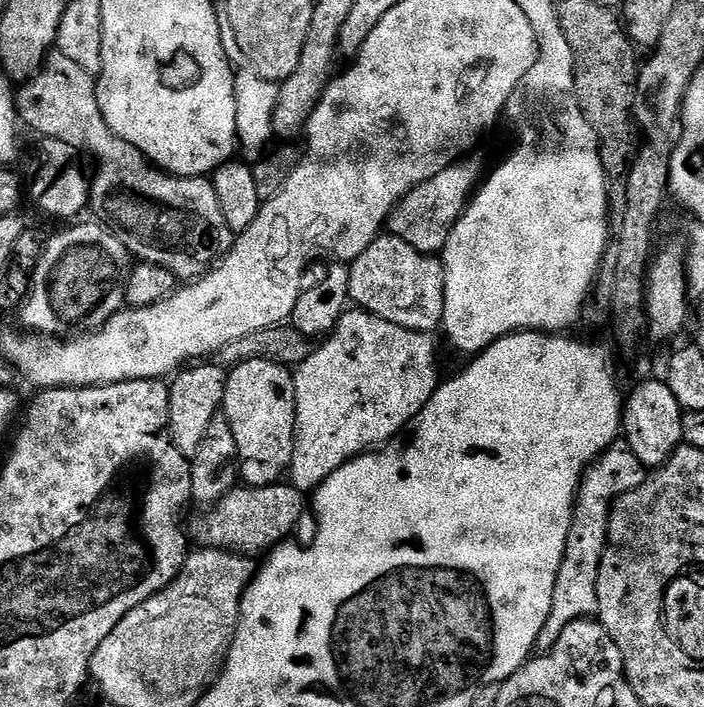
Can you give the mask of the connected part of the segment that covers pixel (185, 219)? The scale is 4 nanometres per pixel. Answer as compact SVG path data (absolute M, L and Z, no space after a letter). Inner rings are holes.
M59 50L49 51L44 67L31 80L23 81L15 93L19 119L23 123L25 120L34 131L41 132L41 137L66 142L66 146L77 153L96 159L96 173L93 171L90 176L90 212L109 232L119 236L137 261L162 266L173 272L180 282L199 280L210 271L210 266L223 260L234 247L234 233L226 226L226 218L222 218L222 206L218 206L218 194L214 194L211 179L173 176L153 166L139 150L119 140L106 126L106 118L102 118L97 83L93 73L70 62L66 54Z

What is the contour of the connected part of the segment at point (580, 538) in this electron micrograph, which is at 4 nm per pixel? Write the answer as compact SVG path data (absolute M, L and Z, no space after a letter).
M624 442L613 444L595 462L588 465L584 477L580 479L580 490L576 493L576 507L572 509L572 525L554 586L550 614L546 618L546 626L542 626L542 634L538 634L536 639L537 653L550 651L554 642L558 642L562 630L570 626L570 622L597 615L598 570L604 547L608 545L608 519L612 506L622 494L642 486L649 475L649 469L638 462L638 458Z

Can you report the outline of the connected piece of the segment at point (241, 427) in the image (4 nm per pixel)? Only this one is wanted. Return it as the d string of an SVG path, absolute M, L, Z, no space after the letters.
M254 358L235 365L228 372L222 415L230 422L230 430L234 430L236 454L240 459L239 479L250 488L281 483L292 464L296 437L296 377L293 369L289 365L276 364L273 360L262 358Z

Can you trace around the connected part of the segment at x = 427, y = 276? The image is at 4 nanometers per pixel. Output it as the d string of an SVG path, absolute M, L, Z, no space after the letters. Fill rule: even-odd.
M381 234L348 269L348 294L357 309L373 312L386 322L394 322L415 332L435 333L444 322L444 265L435 255L414 250L400 236Z

